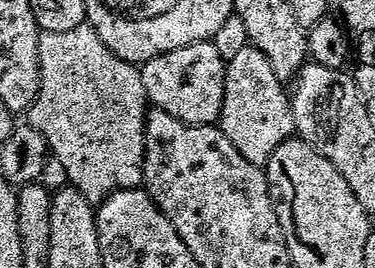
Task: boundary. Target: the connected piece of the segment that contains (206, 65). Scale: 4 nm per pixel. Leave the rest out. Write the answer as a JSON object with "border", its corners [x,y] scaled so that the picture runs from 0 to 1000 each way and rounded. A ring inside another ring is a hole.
{"border":[[[568,153],[525,157],[432,205],[376,250],[379,310],[403,399],[448,418],[496,470],[568,470],[592,437],[592,392],[603,369],[603,228],[576,194]]]}

